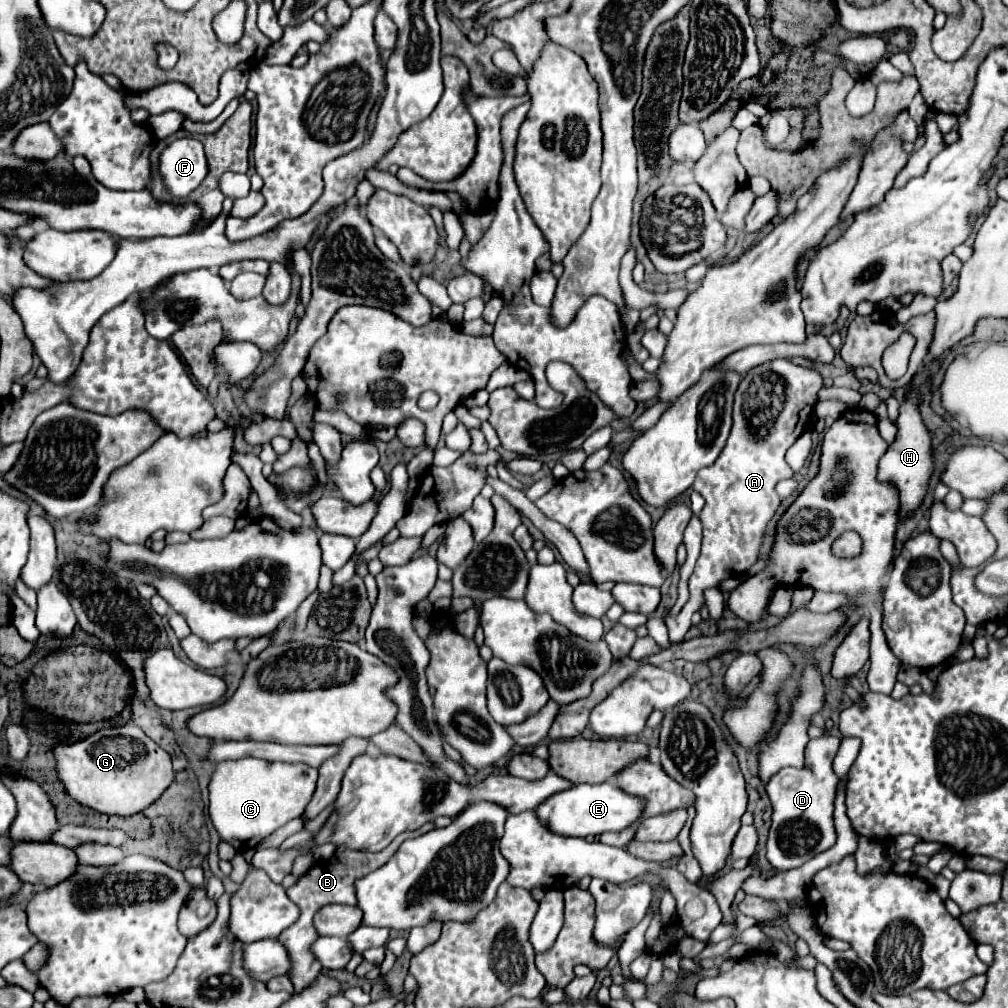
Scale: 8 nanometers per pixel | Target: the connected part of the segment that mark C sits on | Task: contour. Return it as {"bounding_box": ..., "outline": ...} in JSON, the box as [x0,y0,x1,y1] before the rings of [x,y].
{"bounding_box":[209,757,317,849],"outline":[[[255,757],[217,763],[209,783],[209,815],[223,841],[231,843],[235,849],[255,847],[263,837],[305,811],[315,783],[317,769],[305,763],[269,763]]]}

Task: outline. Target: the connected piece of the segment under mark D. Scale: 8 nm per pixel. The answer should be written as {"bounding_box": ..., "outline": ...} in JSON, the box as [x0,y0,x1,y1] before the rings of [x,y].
{"bounding_box":[767,735,841,871],"outline":[[[833,735],[811,739],[805,751],[805,767],[781,769],[771,777],[771,783],[767,783],[767,793],[773,805],[773,823],[767,837],[767,859],[779,871],[795,869],[835,845],[837,833],[833,827],[833,799],[839,777],[833,771],[833,759],[839,743],[841,739]]]}

